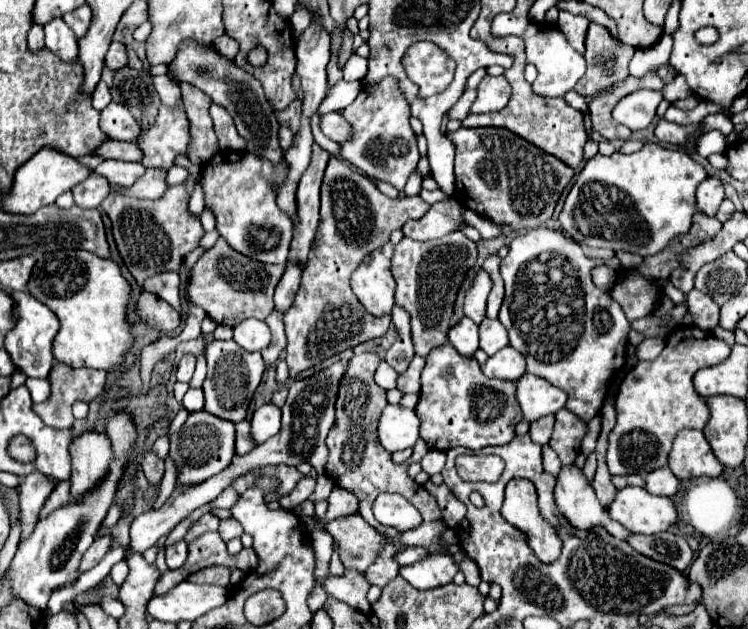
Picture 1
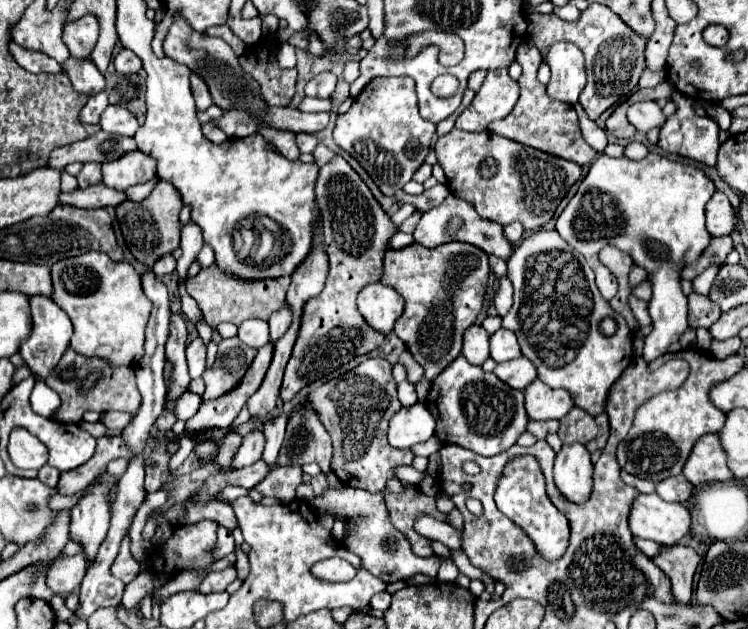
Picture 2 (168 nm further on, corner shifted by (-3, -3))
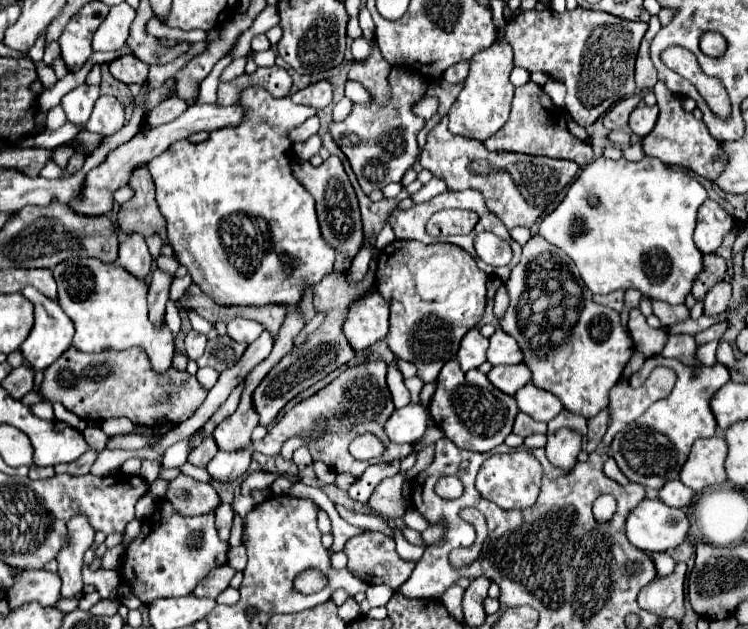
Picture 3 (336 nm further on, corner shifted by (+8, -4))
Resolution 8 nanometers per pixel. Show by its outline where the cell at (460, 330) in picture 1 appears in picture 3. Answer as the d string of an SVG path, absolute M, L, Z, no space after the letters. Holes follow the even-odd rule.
M477 327L469 329L469 333L465 333L465 337L461 339L461 345L457 351L457 359L459 359L461 369L463 371L469 371L473 367L477 369L485 361L487 345L489 345L487 337L483 337Z

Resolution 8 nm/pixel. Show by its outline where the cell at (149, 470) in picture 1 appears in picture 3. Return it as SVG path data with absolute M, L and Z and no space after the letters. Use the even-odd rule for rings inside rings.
M155 269L151 273L149 283L149 321L155 327L161 327L165 323L165 303L169 299L169 287L173 277L163 273L161 269Z

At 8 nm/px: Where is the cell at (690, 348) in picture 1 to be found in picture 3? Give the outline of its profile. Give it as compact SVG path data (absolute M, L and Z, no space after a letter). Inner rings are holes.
M653 355L637 373L633 373L629 383L633 387L643 385L647 375L659 365L673 367L673 371L677 373L677 383L671 395L653 403L637 421L631 421L621 433L617 433L611 443L611 457L615 459L623 475L633 483L653 489L661 489L667 481L679 477L679 469L685 463L695 439L713 437L717 433L717 421L709 409L709 401L713 393L731 379L729 369L721 363L715 363L713 367L691 367L683 365L679 359Z

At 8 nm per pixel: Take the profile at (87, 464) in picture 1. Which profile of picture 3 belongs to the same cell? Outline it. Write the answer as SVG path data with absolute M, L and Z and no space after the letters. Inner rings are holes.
M77 513L67 521L67 543L61 547L57 555L59 563L59 577L63 581L61 597L73 597L81 593L83 581L81 581L81 567L83 567L83 555L93 545L95 531L91 529L85 515Z

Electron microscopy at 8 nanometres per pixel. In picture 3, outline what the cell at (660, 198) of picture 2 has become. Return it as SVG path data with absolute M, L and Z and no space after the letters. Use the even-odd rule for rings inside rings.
M645 155L641 161L633 163L627 159L611 161L601 157L581 171L561 205L541 221L539 235L575 261L585 285L593 293L607 295L617 289L637 289L649 299L677 305L685 303L685 295L691 291L703 265L701 251L693 243L693 231L697 209L705 199L707 191L697 179L663 165L659 159ZM593 197L597 199L595 205L591 203Z

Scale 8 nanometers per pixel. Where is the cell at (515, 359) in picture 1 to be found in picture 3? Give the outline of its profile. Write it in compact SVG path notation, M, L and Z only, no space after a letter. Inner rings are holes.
M525 363L517 365L497 365L487 373L489 381L507 395L515 395L517 389L531 381L531 373Z

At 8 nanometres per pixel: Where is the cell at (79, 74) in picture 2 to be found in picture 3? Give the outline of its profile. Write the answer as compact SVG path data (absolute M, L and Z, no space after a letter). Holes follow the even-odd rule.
M79 85L75 87L73 91L69 91L63 99L61 99L61 107L65 109L67 113L67 119L71 123L77 123L77 125L85 125L89 115L91 115L91 109L95 105L99 97L99 87L97 85Z

